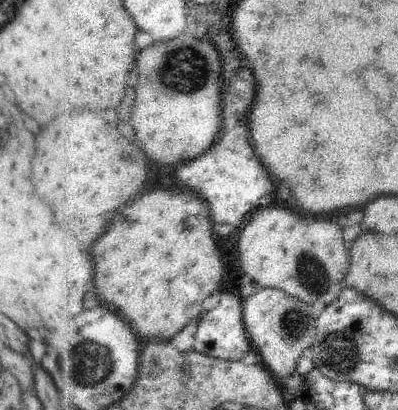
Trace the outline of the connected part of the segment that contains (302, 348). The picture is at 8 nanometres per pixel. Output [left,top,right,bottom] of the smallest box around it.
[245,288,328,384]

